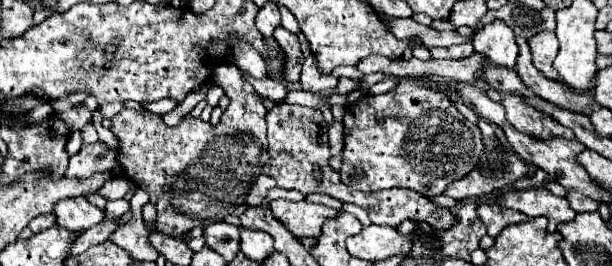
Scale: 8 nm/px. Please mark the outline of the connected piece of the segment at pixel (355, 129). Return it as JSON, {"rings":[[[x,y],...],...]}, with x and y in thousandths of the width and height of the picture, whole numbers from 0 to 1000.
{"rings":[[[657,305],[647,335],[627,357],[592,357],[575,395],[562,402],[562,575],[556,673],[562,695],[585,718],[621,718],[637,703],[676,711],[686,733],[706,748],[725,733],[739,680],[755,673],[775,620],[791,560],[788,500],[778,462],[768,462],[748,425],[729,350],[709,342],[680,305]]]}

